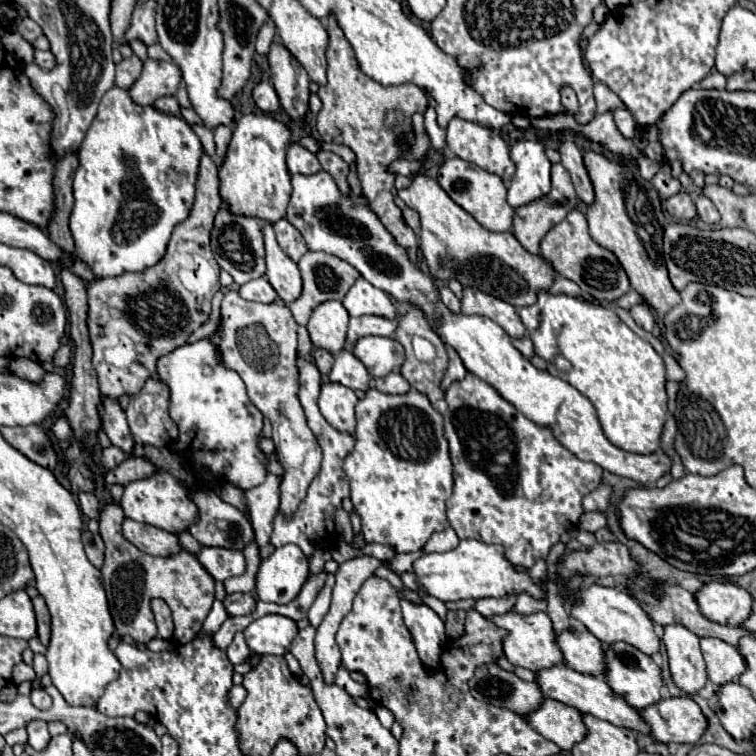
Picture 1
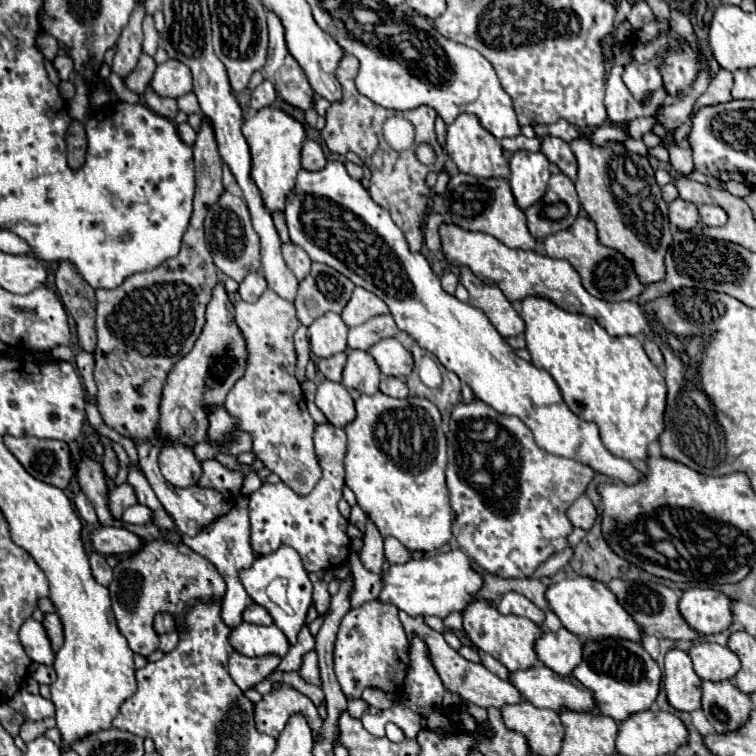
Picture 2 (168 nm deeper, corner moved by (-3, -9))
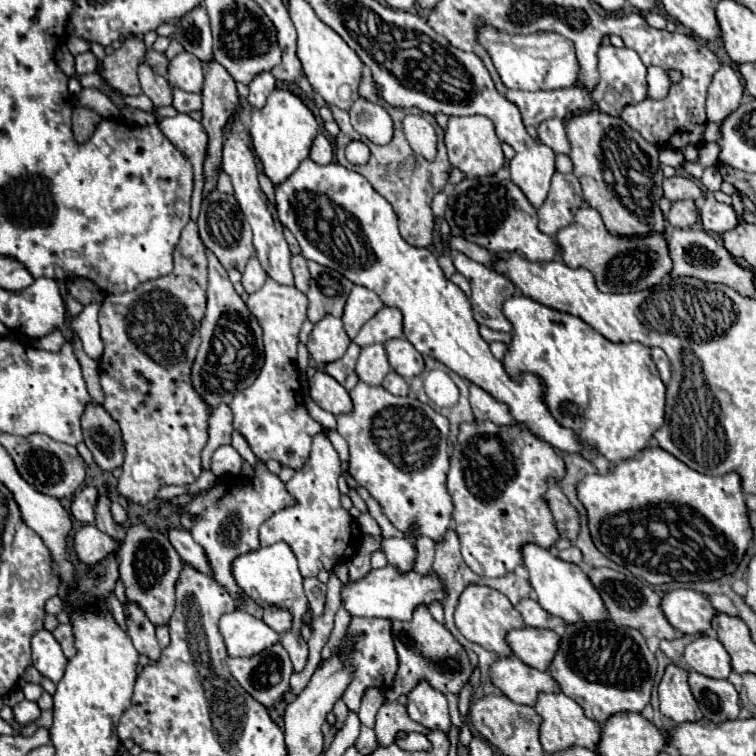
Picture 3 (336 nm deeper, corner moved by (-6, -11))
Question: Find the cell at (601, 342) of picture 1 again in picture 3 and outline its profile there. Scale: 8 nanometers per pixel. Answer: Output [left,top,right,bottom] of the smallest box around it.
[503,296,665,462]

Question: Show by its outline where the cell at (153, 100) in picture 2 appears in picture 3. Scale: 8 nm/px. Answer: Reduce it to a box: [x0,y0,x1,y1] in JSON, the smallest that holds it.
[137,62,173,106]

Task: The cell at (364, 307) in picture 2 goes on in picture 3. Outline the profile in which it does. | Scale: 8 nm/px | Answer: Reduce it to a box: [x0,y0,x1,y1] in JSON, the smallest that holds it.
[343,286,383,340]

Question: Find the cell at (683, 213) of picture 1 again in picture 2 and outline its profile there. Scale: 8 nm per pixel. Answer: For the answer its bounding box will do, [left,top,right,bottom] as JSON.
[670,198,698,230]

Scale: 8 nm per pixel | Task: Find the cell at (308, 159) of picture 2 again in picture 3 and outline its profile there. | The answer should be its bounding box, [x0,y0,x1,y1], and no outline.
[311,134,333,164]

